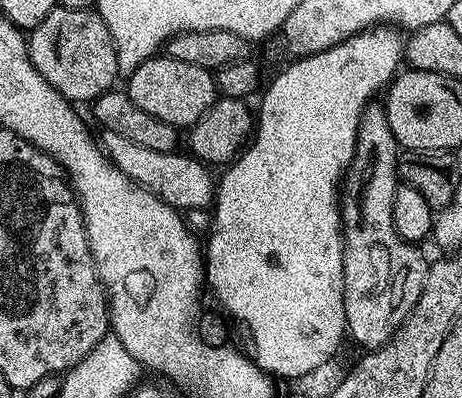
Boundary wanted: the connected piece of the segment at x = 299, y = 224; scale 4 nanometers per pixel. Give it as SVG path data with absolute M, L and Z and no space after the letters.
M378 24L368 30L361 31L360 34L354 34L352 38L344 38L339 44L335 44L331 48L327 48L323 52L318 54L309 54L306 58L298 58L296 60L290 61L288 63L289 67L274 80L269 86L269 91L261 98L261 114L256 115L255 118L255 133L252 135L251 141L242 149L241 153L233 159L232 162L228 163L224 167L225 175L219 178L219 181L215 186L215 201L212 203L211 211L213 210L213 218L211 214L211 221L208 223L207 231L209 230L209 243L206 241L203 246L203 278L209 286L213 289L213 294L217 297L216 305L220 307L222 311L230 319L238 318L241 322L246 322L249 325L249 334L253 337L253 351L251 351L252 357L255 359L258 366L265 371L266 374L270 376L276 376L278 379L281 378L301 378L304 374L309 374L312 370L317 370L333 353L337 350L337 344L340 342L341 337L344 339L346 337L347 331L345 328L345 295L343 293L342 287L339 285L338 279L335 277L340 275L341 269L343 268L343 244L341 243L341 207L339 205L339 183L342 181L343 175L348 171L349 164L353 160L353 153L355 152L355 144L357 143L357 126L361 123L361 115L370 101L369 98L377 89L388 87L389 83L393 81L395 75L398 73L399 67L397 65L402 65L403 62L403 34L400 29L394 28L389 24Z

